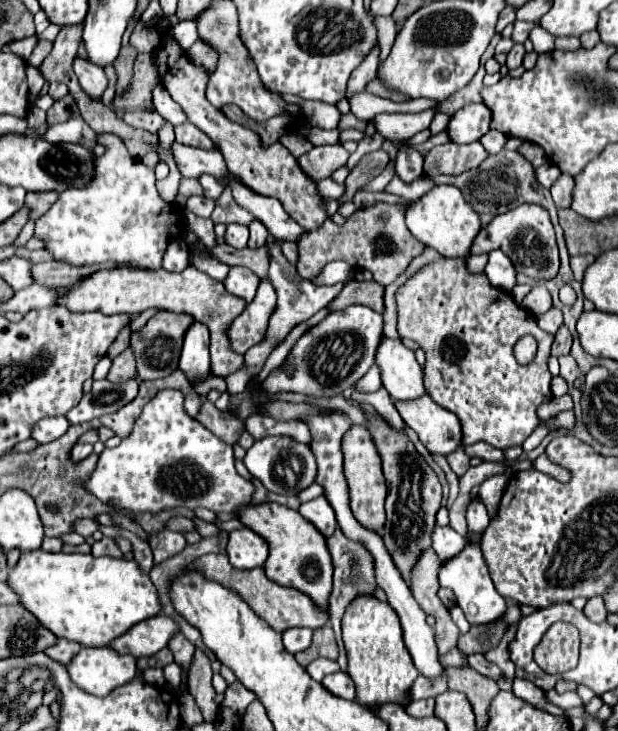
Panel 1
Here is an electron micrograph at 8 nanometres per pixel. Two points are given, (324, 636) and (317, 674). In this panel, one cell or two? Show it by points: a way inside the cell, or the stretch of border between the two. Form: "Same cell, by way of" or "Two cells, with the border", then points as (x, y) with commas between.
Two cells, with the border (306, 667), (308, 667), (308, 664), (310, 664), (310, 662), (313, 662), (314, 660), (317, 660), (321, 657), (337, 661)

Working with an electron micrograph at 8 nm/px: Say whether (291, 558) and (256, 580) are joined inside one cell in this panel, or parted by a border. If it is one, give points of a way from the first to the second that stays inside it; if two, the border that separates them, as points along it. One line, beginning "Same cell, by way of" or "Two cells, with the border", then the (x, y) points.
Two cells, with the border (263, 567), (266, 571), (266, 576), (276, 582), (276, 584), (305, 592), (318, 606), (327, 609)

